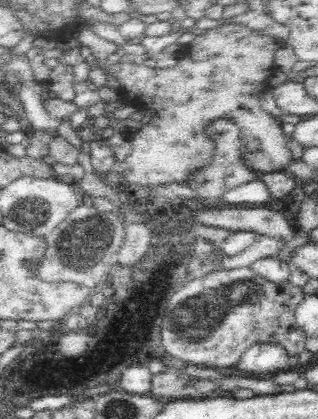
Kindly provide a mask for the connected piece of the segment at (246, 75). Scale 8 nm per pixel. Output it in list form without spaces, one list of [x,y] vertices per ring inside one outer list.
[[[228,23],[218,25],[211,30],[196,32],[196,38],[189,44],[186,56],[180,58],[175,66],[160,69],[158,67],[146,68],[132,64],[117,66],[117,71],[110,71],[111,76],[117,78],[120,86],[119,92],[126,104],[133,110],[152,110],[153,117],[145,126],[135,132],[128,133],[132,151],[123,163],[123,176],[130,185],[140,184],[140,192],[150,188],[160,187],[160,184],[178,182],[182,184],[188,180],[188,172],[201,170],[202,166],[210,164],[214,158],[213,138],[205,134],[206,126],[220,118],[234,121],[239,128],[239,152],[241,160],[247,168],[253,172],[263,174],[278,170],[287,171],[293,162],[288,139],[280,129],[280,123],[270,116],[259,103],[260,94],[268,89],[267,80],[278,70],[274,63],[274,57],[279,50],[277,42],[262,32],[251,31],[246,25],[240,23]]]

